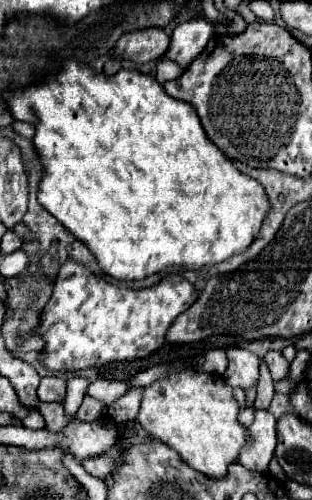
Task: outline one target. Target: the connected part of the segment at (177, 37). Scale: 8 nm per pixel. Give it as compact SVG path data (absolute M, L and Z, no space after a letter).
M203 17L179 23L173 29L171 47L165 55L165 59L175 61L185 69L195 57L199 57L199 53L203 51L203 47L207 45L207 41L213 35L215 35L215 27Z

